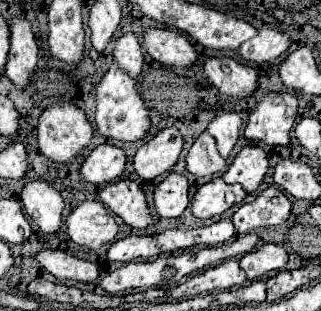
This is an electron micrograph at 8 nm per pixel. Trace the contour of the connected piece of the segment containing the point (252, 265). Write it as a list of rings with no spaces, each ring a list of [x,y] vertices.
[[[263,244],[257,250],[251,250],[243,258],[239,258],[239,266],[249,280],[267,276],[271,272],[279,272],[285,268],[285,264],[287,252],[279,244]]]

